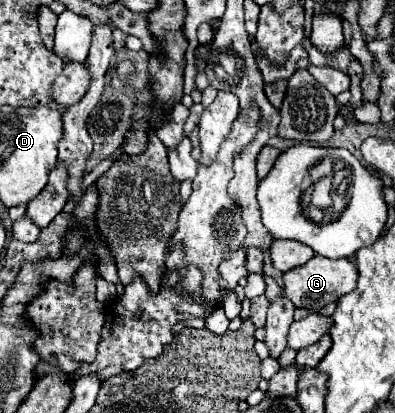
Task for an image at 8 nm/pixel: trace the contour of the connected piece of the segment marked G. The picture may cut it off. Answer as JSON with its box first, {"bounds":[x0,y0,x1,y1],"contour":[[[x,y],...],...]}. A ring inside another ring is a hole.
{"bounds":[284,256,358,312],"contour":[[[314,256],[304,266],[292,268],[284,274],[284,294],[294,302],[298,308],[308,308],[310,312],[316,312],[330,302],[336,302],[340,296],[352,292],[358,282],[358,268],[354,262],[346,258],[326,258],[326,256]]]}

